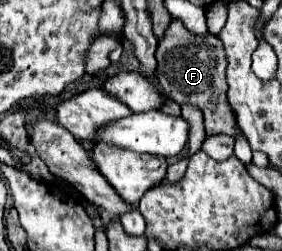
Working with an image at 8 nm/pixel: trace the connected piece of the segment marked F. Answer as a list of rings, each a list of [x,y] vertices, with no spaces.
[[[172,19],[166,33],[158,41],[156,49],[156,61],[158,61],[158,83],[162,89],[162,95],[166,99],[176,101],[178,105],[194,105],[204,113],[204,125],[206,135],[214,133],[226,133],[226,135],[240,135],[240,127],[236,121],[236,113],[226,97],[228,93],[228,81],[226,81],[226,51],[222,45],[222,39],[212,33],[194,35],[192,31],[186,31],[184,23],[180,19]]]

